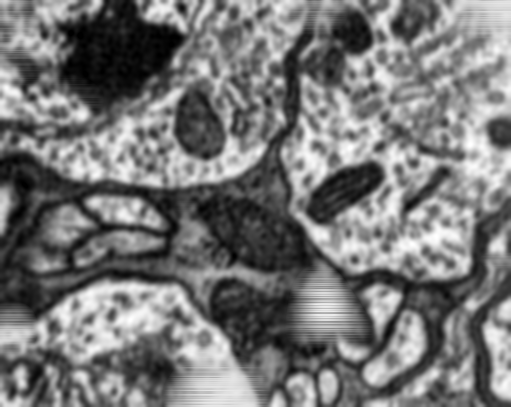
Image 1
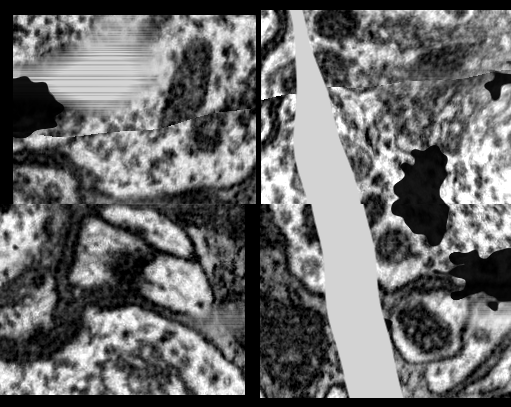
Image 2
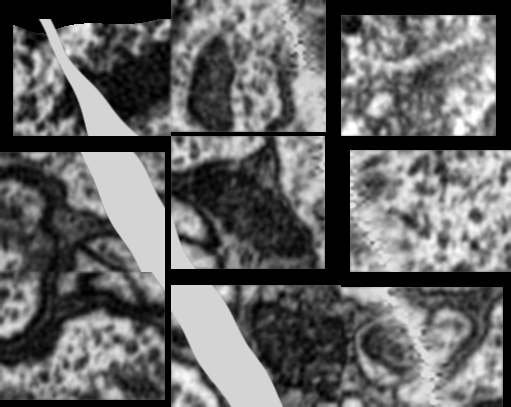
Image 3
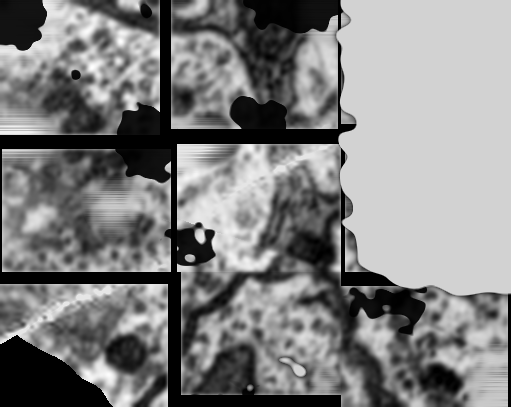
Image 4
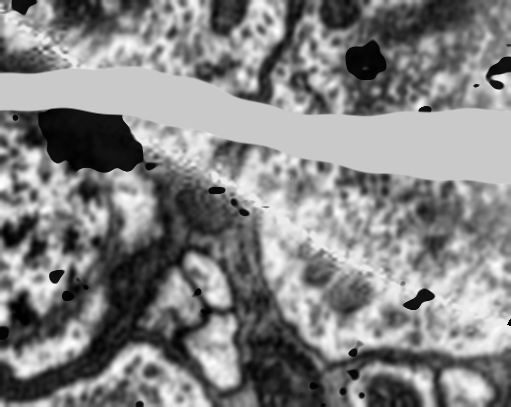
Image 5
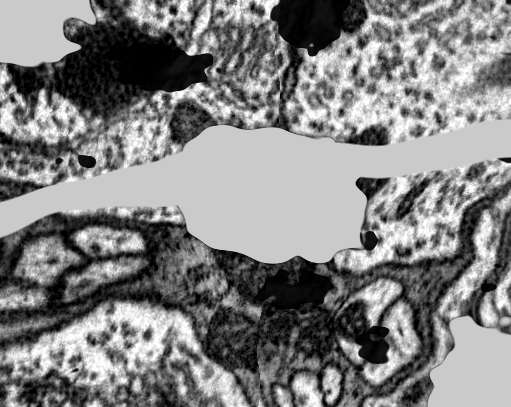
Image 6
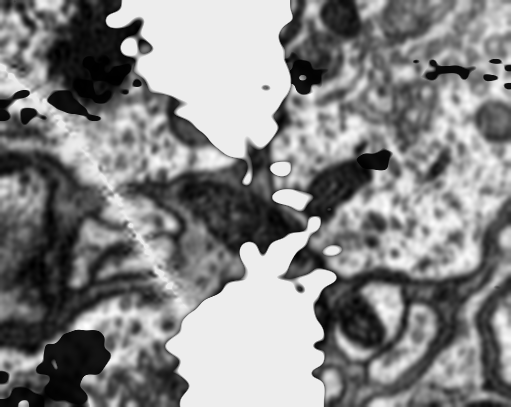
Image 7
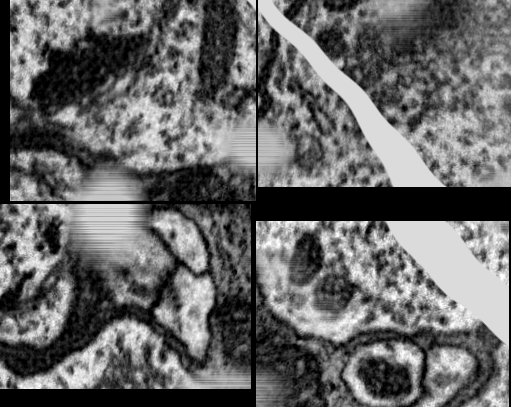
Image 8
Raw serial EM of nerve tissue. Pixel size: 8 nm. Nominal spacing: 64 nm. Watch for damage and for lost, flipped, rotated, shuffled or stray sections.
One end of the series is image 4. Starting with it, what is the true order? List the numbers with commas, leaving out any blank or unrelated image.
4, 5, 8, 2, 3, 7, 1, 6

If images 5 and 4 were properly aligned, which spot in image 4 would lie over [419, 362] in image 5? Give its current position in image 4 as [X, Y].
[130, 21]

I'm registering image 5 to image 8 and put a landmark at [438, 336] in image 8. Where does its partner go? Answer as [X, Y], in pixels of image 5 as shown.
[447, 354]

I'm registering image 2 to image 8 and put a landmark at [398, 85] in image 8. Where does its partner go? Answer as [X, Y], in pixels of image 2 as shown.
[424, 113]

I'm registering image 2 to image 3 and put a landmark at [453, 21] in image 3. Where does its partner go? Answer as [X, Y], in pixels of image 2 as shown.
[479, 23]

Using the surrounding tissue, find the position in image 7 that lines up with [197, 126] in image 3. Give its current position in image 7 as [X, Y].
[174, 133]

